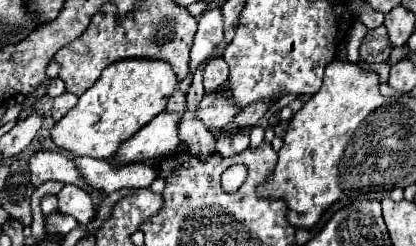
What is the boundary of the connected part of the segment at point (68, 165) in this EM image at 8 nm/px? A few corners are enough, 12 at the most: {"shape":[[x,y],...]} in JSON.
{"shape":[[38,151],[30,157],[34,185],[48,179],[74,183],[90,195],[96,211],[108,197],[90,187],[74,159]]}

